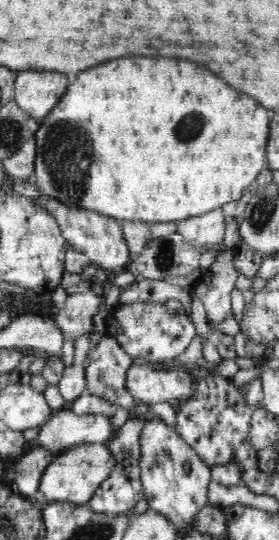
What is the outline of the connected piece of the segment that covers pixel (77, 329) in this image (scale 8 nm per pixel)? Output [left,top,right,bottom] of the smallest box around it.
[55,290,104,366]

